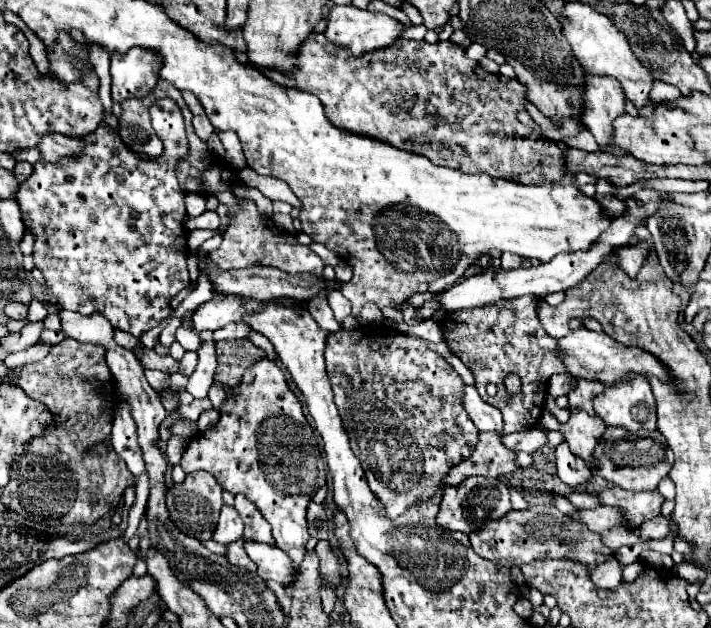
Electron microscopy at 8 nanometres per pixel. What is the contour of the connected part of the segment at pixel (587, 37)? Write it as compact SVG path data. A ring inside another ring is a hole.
M567 2L561 10L563 14L563 22L561 22L561 30L575 54L575 58L579 60L579 64L587 70L587 72L599 72L603 76L613 76L619 80L625 96L637 106L643 108L649 104L649 90L653 84L653 76L647 68L641 68L641 64L637 62L637 58L633 56L629 42L625 40L625 36L621 36L621 32L617 32L617 28L613 28L613 22L599 14L595 8L581 4L581 2Z

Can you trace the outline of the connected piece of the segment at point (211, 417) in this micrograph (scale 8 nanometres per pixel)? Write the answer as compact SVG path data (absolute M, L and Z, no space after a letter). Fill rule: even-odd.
M205 410L201 416L199 416L199 432L205 432L207 430L207 426L209 424L215 424L215 420L217 420L217 416L219 416L219 412L217 410Z

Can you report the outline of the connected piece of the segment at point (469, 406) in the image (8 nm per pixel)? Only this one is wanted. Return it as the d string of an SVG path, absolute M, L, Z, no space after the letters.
M465 386L463 390L463 408L469 416L469 420L477 426L477 430L497 430L501 432L503 428L503 420L501 420L501 412L499 408L493 408L489 404L485 404L479 396L479 392L475 390L475 386Z

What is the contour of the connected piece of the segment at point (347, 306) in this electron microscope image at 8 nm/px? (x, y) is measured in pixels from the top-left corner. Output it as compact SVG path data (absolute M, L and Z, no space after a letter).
M332 290L327 295L328 303L334 312L335 319L342 324L345 318L351 315L351 303L340 292Z

